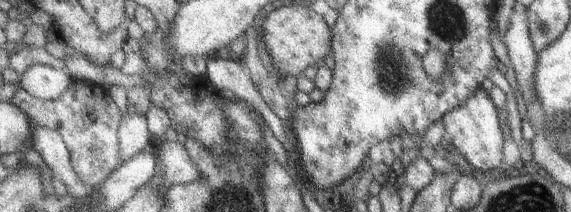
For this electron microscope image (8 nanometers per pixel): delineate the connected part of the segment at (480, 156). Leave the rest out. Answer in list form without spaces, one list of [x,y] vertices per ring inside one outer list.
[[[478,89],[455,109],[445,112],[441,121],[444,123],[445,134],[451,144],[461,153],[461,157],[470,162],[474,168],[486,172],[500,166],[503,161],[503,134],[496,106],[490,99],[488,91]]]

